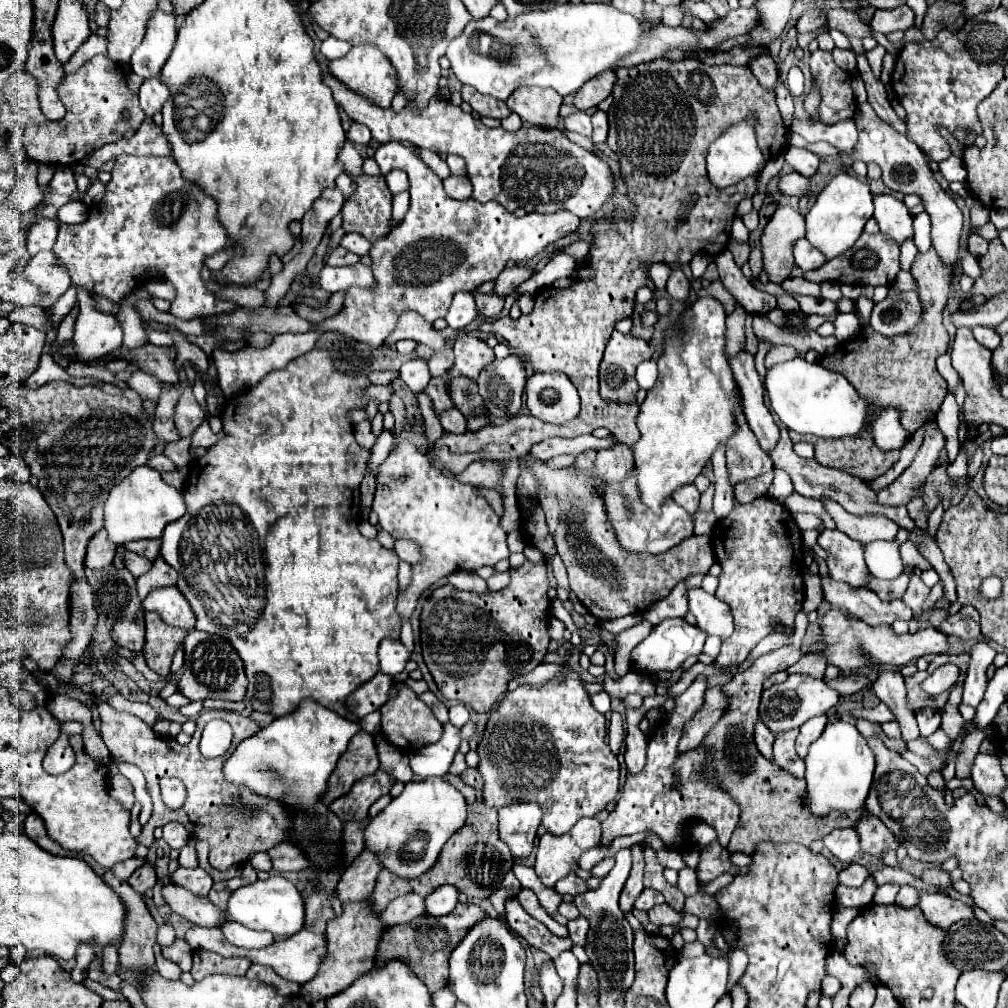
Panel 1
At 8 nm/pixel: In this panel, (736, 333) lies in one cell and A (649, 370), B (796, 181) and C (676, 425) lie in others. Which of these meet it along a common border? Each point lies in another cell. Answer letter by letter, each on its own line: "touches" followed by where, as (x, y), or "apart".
A: apart
B: apart
C: touches (724, 339)

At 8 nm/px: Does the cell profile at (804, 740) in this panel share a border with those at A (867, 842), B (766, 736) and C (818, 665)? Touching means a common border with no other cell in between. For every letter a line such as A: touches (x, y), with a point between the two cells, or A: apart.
A: apart
B: apart
C: apart

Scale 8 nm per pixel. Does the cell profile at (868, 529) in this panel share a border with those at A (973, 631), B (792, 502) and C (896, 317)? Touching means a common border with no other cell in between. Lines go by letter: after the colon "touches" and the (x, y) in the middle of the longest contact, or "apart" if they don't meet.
A: apart
B: touches (829, 514)
C: apart

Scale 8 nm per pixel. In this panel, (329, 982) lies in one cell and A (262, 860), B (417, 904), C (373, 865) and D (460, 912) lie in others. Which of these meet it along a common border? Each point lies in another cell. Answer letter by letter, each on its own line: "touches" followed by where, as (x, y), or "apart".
A: apart
B: touches (382, 921)
C: touches (355, 902)
D: touches (377, 946)

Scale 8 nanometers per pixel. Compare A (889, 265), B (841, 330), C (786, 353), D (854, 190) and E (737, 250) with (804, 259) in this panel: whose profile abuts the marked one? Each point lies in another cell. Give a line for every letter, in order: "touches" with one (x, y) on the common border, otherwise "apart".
A: touches (815, 269)
B: apart
C: apart
D: touches (816, 248)
E: apart

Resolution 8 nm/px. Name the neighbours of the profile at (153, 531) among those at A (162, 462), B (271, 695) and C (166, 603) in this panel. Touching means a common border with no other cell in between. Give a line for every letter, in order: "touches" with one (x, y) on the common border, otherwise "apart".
A: touches (153, 469)
B: touches (176, 519)
C: apart

